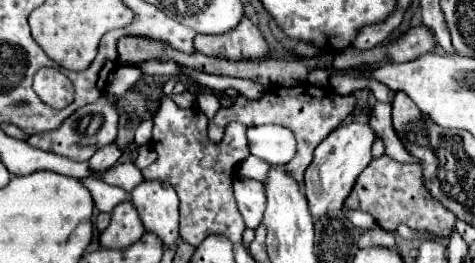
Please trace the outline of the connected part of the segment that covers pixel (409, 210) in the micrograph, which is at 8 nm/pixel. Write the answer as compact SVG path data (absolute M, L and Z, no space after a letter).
M388 156L374 158L372 164L358 176L350 196L344 202L344 208L372 214L380 222L380 226L390 232L396 230L398 224L406 224L408 228L426 230L430 234L448 238L456 222L456 216L440 202L436 202L432 194L428 194L428 188L422 182L420 164L400 164Z

